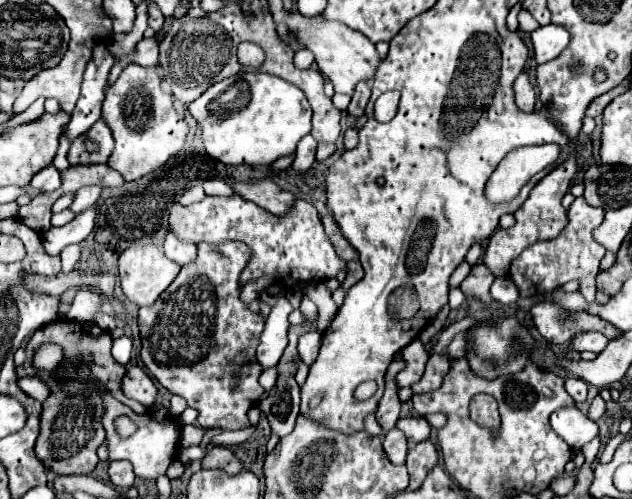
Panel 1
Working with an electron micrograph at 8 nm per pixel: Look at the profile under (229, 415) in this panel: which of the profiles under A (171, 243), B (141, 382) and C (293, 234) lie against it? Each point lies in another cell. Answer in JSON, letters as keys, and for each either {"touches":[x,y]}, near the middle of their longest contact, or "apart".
{"A":{"touches":[194,260]},"B":{"touches":[146,370]},"C":{"touches":[233,240]}}

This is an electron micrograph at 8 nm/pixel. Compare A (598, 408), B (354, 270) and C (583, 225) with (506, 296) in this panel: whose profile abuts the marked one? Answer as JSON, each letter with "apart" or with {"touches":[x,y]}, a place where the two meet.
{"A":"apart","B":"apart","C":{"touches":[513,284]}}

